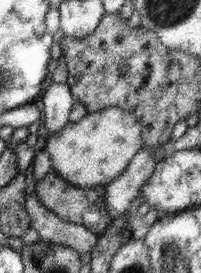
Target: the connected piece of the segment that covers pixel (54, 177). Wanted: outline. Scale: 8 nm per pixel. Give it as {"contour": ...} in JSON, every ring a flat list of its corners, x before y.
{"contour":[[53,171,37,180,35,193,43,206,64,222,84,227,84,213,95,209,100,212,106,210,104,186,80,188]]}

